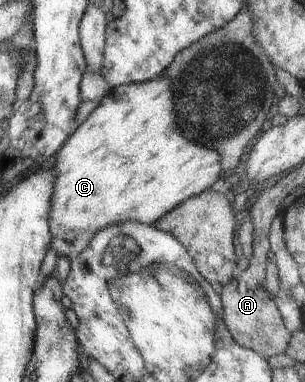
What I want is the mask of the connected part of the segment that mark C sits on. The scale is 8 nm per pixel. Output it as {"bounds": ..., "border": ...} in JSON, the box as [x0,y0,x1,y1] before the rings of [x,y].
{"bounds":[50,76,220,257],"border":[[[160,76],[142,83],[113,87],[100,99],[96,110],[75,128],[74,134],[58,149],[55,166],[54,196],[50,210],[50,248],[59,257],[76,257],[92,240],[98,230],[118,222],[134,220],[152,225],[187,198],[210,189],[220,177],[218,150],[192,142],[178,128],[177,108],[172,102],[172,82]]]}

